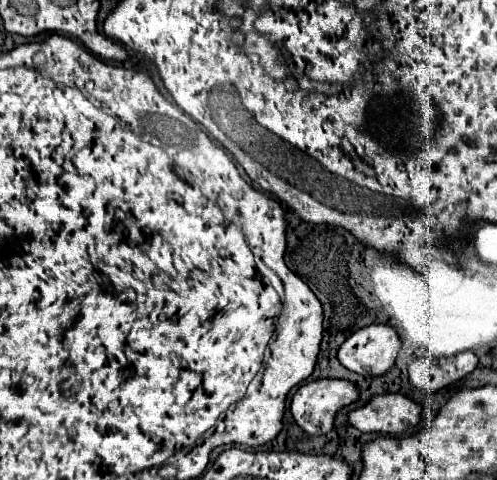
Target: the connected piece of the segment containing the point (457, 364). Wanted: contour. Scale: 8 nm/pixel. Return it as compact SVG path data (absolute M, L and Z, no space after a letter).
M473 352L457 354L455 358L421 358L409 364L409 382L411 386L437 394L439 390L451 386L457 380L463 380L477 368L477 356Z

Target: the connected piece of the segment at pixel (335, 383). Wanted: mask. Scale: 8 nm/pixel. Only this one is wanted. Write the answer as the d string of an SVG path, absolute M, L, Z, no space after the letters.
M313 380L295 392L291 414L307 434L327 434L333 430L335 414L357 400L359 390L349 380Z

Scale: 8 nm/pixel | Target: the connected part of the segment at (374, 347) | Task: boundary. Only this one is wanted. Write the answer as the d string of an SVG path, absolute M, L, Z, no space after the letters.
M371 324L349 336L339 352L339 362L363 376L383 376L391 370L401 350L401 338L393 326Z

